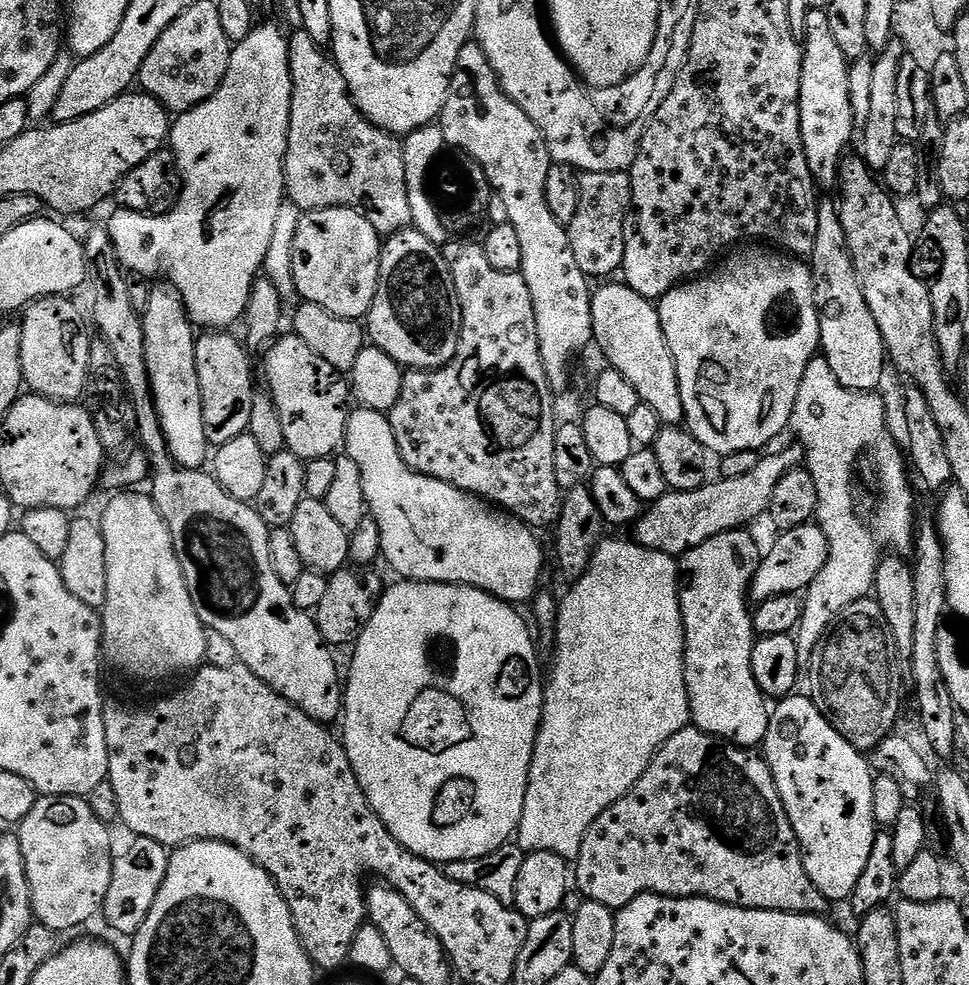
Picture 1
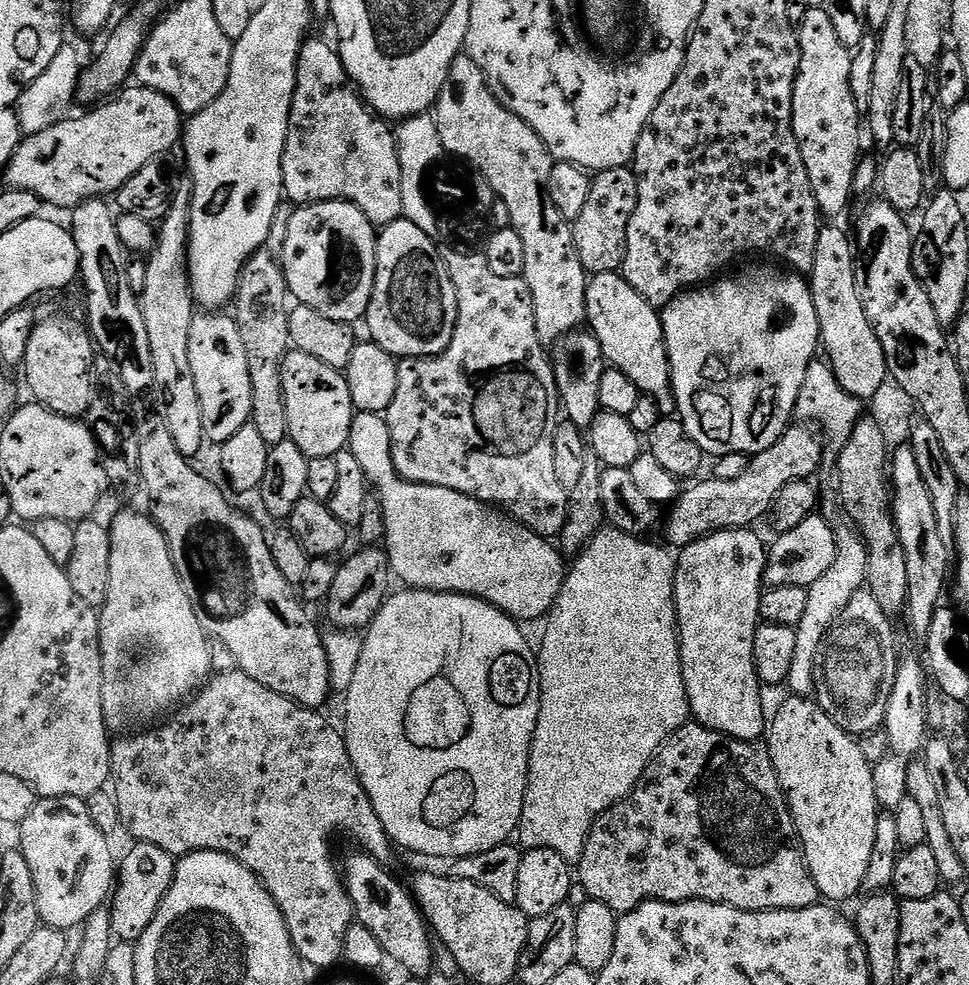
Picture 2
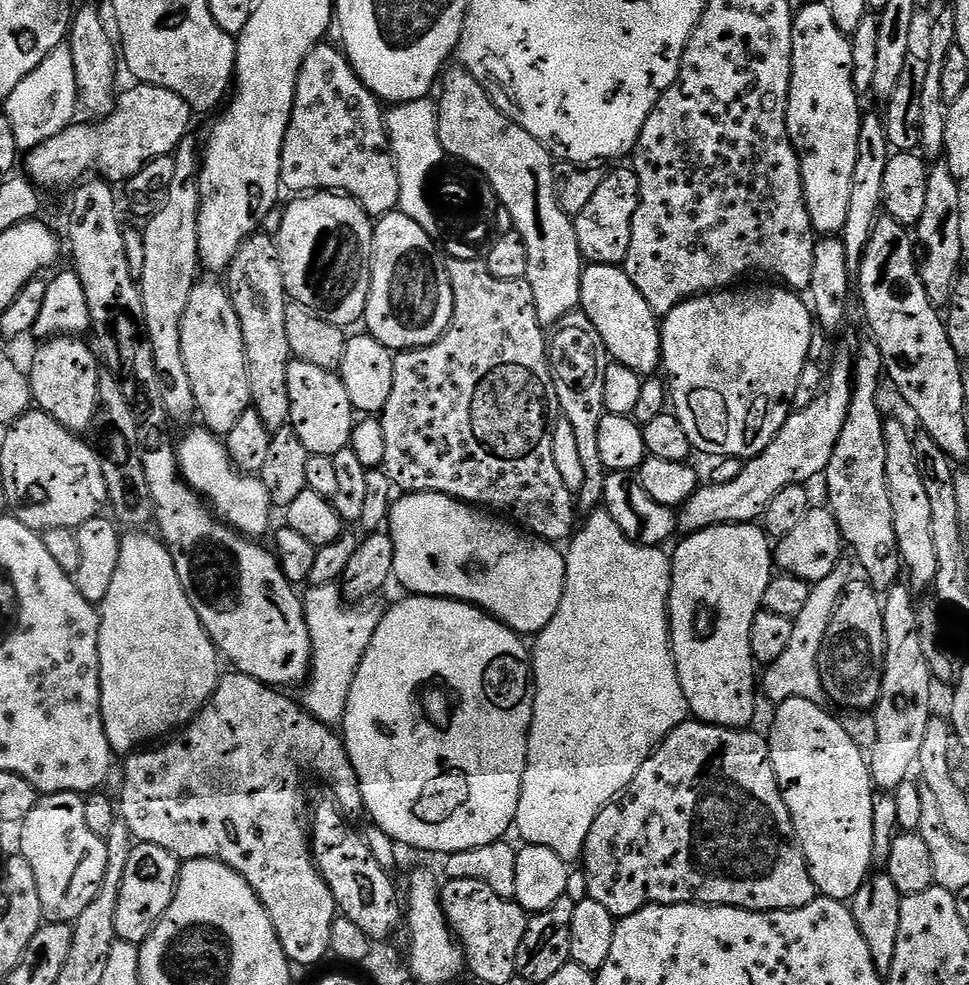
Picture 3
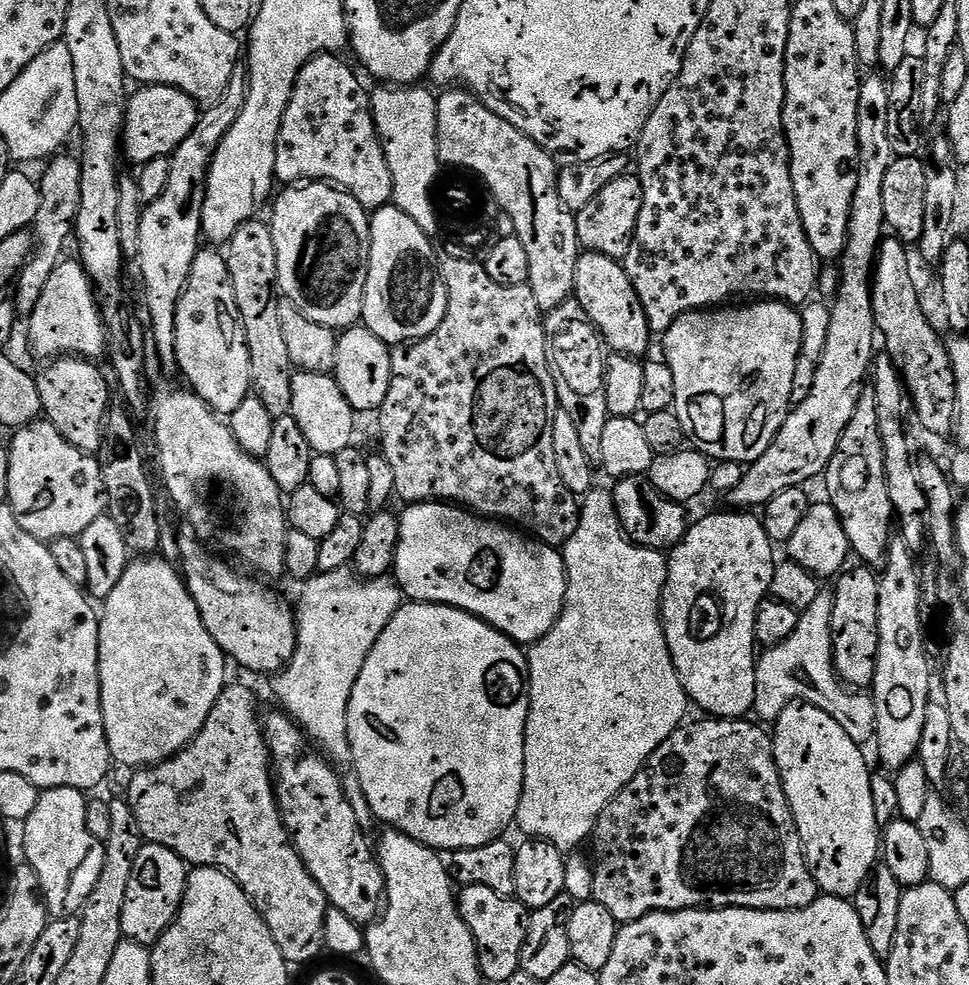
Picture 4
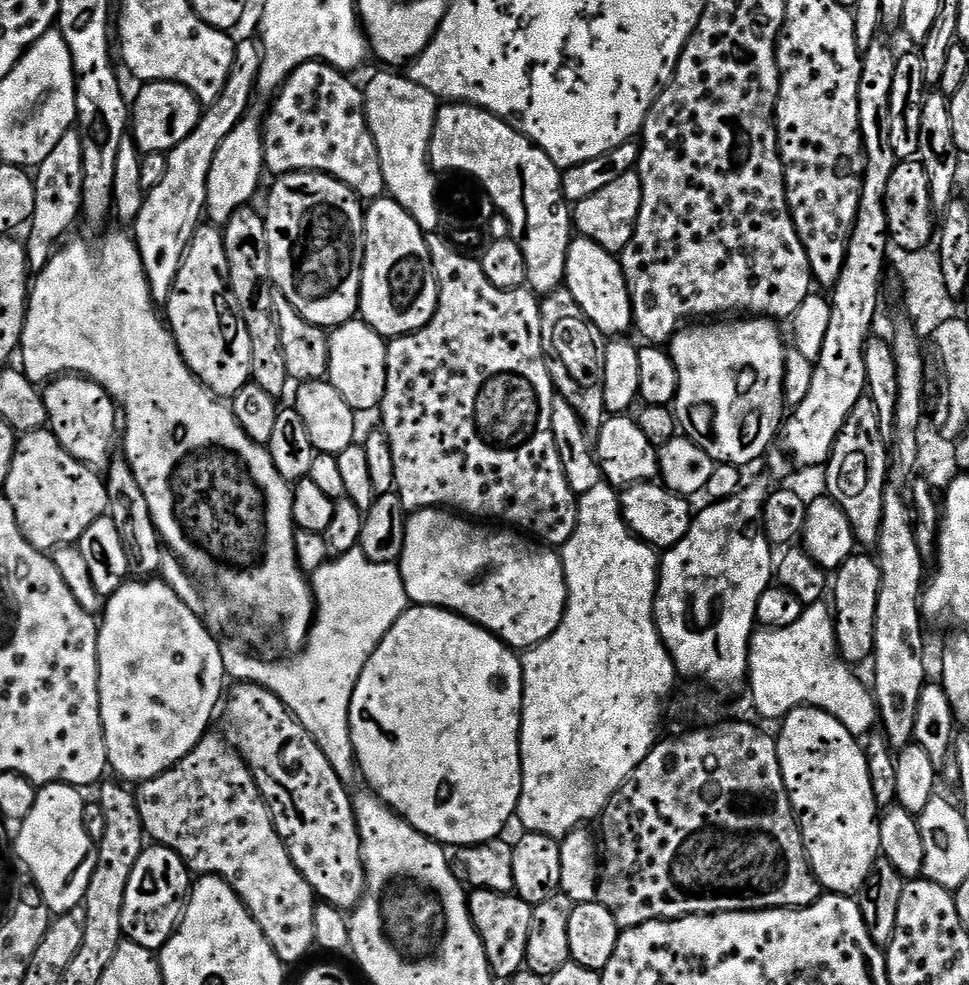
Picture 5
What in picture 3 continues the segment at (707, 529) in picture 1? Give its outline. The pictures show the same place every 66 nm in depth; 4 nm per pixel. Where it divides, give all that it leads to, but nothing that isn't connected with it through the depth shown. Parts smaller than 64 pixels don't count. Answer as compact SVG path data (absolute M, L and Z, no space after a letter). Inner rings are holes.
M850 351L840 352L832 360L832 365L826 368L826 379L822 387L812 401L805 408L796 408L789 415L788 421L778 430L776 437L758 455L751 457L745 463L743 470L734 478L734 482L725 484L705 483L697 488L696 493L682 505L678 512L678 528L681 533L697 532L703 528L709 528L712 524L750 524L759 521L763 517L766 506L770 506L770 498L778 494L791 484L807 485L808 480L815 476L823 477L830 466L830 458L834 454L834 446L838 446L838 438L842 434L842 426L848 417L850 402L852 401L852 389L854 387L854 356Z

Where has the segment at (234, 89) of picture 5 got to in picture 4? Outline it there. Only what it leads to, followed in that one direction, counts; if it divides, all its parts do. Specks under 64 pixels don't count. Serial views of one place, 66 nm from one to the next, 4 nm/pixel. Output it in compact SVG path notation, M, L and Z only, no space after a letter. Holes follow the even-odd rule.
M237 62L226 90L207 105L197 115L194 130L182 138L170 157L170 179L166 188L153 204L147 205L140 213L138 230L138 258L135 263L140 267L144 279L144 304L148 307L146 324L150 329L150 340L156 343L160 360L170 370L176 368L176 315L178 302L184 293L194 258L202 251L202 229L204 227L204 195L208 185L208 167L212 165L214 154L226 138L226 130L234 126L238 114L244 108L248 93L248 70L243 63Z

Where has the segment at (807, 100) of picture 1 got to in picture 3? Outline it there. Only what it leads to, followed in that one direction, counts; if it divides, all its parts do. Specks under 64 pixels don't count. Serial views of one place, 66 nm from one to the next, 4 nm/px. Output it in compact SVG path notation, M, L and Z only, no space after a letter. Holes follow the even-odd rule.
M827 3L808 4L804 9L797 11L792 18L792 77L790 78L790 94L788 95L788 133L792 139L794 150L800 159L800 173L802 174L802 186L806 198L806 210L810 214L812 228L821 237L836 236L843 233L846 226L846 214L850 210L850 189L854 183L854 166L858 166L858 134L860 133L860 108L861 97L854 86L854 58L852 57L851 39L842 30L838 30L833 16L830 15Z

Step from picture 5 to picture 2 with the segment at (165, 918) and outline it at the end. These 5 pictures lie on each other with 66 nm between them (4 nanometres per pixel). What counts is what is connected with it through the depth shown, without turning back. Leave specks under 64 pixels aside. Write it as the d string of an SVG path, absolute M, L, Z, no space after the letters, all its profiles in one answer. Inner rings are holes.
M139 842L133 843L131 846L133 848L125 854L124 861L121 864L119 861L114 891L110 897L112 934L120 942L135 942L142 938L142 934L146 934L146 926L150 926L150 922L154 922L154 914L158 914L158 906L162 906L162 898L166 898L176 873L176 860L166 850L162 850L153 844Z

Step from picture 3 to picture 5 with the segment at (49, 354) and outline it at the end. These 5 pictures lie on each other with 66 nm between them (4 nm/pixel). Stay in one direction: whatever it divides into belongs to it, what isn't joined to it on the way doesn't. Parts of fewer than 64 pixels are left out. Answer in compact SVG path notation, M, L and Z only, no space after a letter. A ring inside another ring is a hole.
M65 374L57 376L56 379L50 380L43 385L42 395L44 397L44 405L48 411L47 427L58 438L58 442L62 442L62 446L66 451L74 458L78 458L78 462L82 462L87 468L107 469L114 459L112 447L115 444L117 447L118 444L118 405L111 394L89 376Z

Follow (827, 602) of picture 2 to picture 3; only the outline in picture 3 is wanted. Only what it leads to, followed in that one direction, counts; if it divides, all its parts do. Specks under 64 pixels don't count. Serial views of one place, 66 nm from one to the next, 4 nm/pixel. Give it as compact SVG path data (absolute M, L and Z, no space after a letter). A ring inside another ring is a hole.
M837 566L830 574L826 574L826 578L812 585L812 593L806 607L802 609L802 614L794 617L794 634L790 643L786 645L786 651L783 652L782 658L778 658L778 662L767 665L765 672L768 673L765 676L763 673L762 692L763 695L765 692L772 702L790 698L806 698L817 702L825 699L824 683L820 677L824 639L834 610L844 597L844 588L848 585L849 579L850 573L844 566Z

